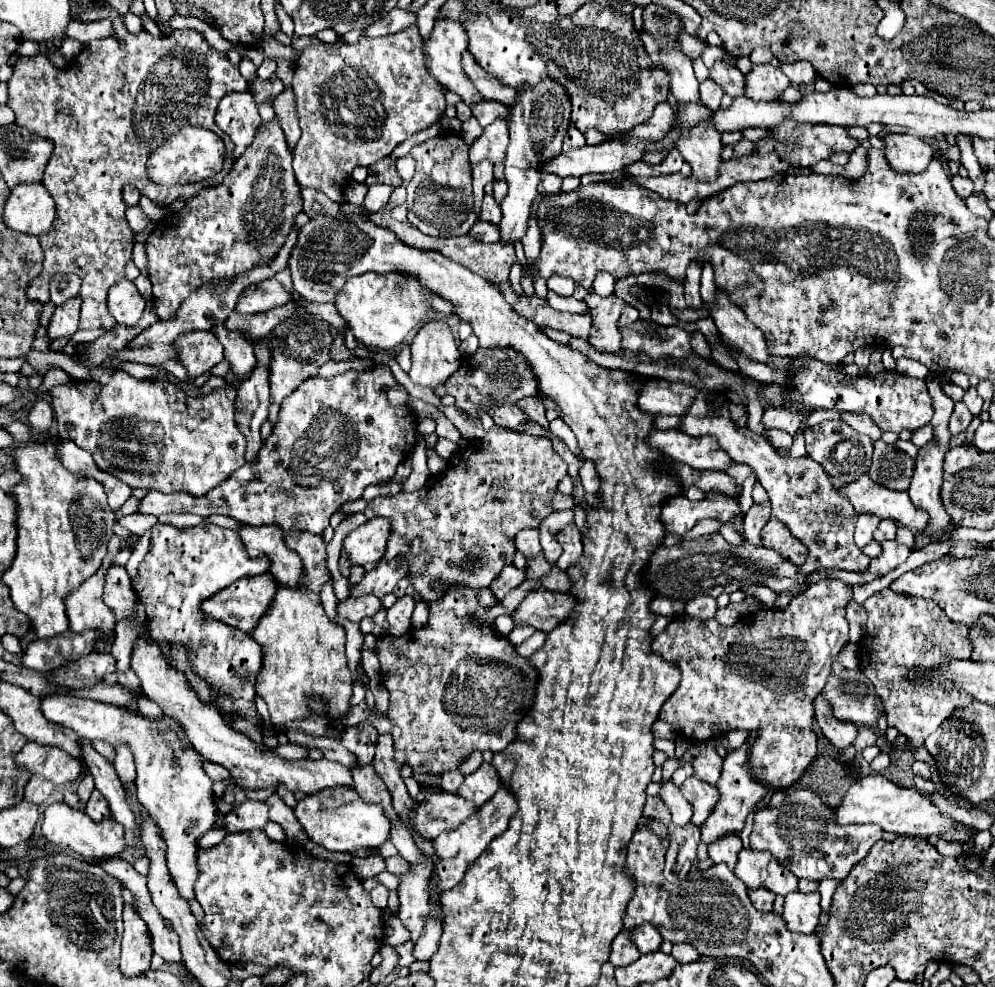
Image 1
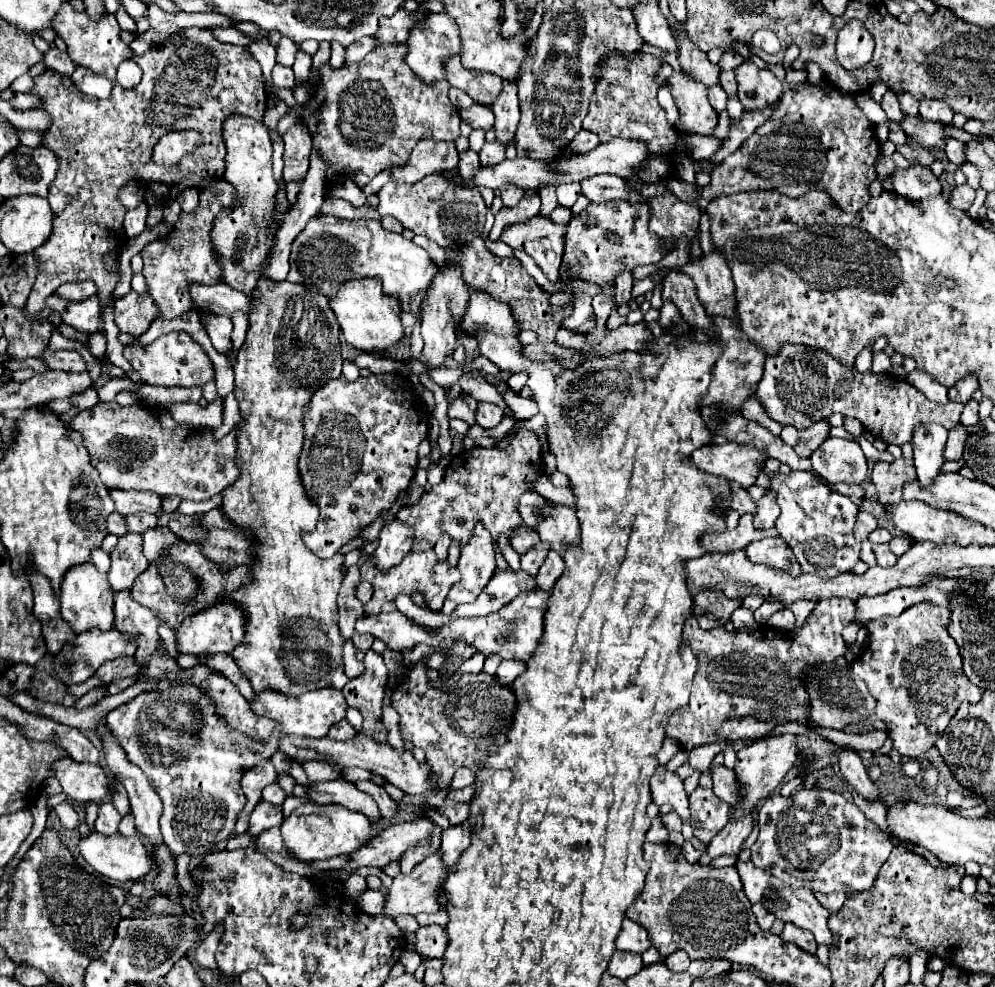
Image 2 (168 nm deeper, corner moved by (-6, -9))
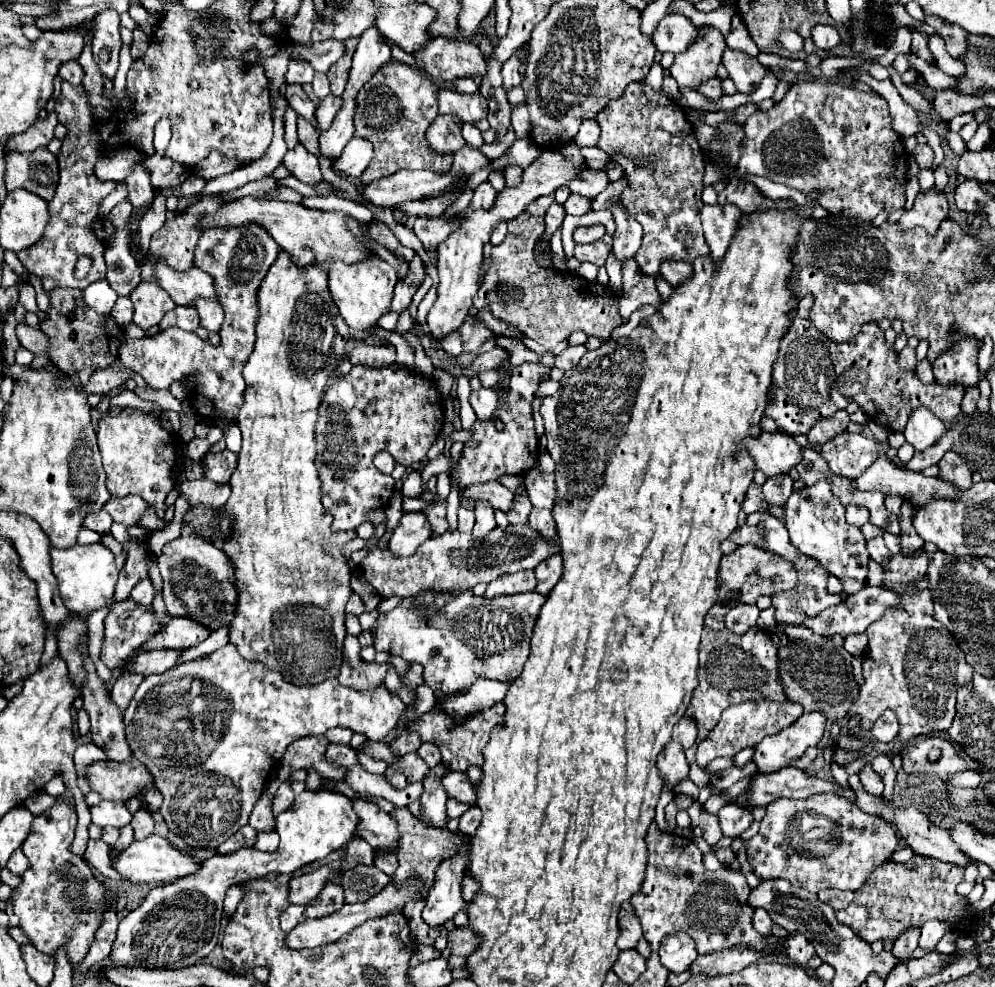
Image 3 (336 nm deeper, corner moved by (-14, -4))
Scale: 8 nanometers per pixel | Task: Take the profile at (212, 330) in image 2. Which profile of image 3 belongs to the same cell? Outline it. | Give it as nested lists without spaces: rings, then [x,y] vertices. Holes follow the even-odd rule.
[[[196,299],[194,307],[198,309],[200,315],[200,325],[208,331],[218,333],[224,321],[224,309],[220,307],[220,303],[216,301],[208,301],[208,299]]]

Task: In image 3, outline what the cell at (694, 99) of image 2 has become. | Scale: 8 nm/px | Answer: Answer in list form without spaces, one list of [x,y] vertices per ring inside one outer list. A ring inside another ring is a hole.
[[[712,27],[706,35],[700,35],[688,51],[676,55],[674,63],[670,65],[670,75],[680,87],[698,89],[702,83],[716,77],[724,49],[726,43],[722,33]]]

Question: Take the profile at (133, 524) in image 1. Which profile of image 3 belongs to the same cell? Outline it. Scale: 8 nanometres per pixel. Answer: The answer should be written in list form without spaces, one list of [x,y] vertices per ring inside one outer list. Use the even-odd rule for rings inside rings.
[[[194,533],[180,535],[178,539],[164,545],[158,559],[158,569],[164,581],[162,597],[172,617],[190,617],[210,629],[230,625],[236,609],[234,567],[218,547]]]

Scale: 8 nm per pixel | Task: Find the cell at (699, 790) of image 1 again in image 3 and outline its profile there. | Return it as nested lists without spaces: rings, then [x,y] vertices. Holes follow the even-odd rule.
[[[702,809],[700,813],[700,829],[702,829],[702,837],[706,839],[708,845],[714,845],[720,837],[722,837],[722,831],[718,827],[718,819],[714,813],[708,813]]]

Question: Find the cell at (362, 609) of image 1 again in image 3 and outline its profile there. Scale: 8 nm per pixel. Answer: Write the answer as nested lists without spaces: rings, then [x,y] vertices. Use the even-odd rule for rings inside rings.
[[[472,591],[454,593],[454,595],[436,595],[436,593],[420,593],[378,617],[378,627],[374,633],[374,647],[376,651],[390,651],[392,655],[400,655],[408,663],[422,663],[424,665],[424,683],[434,689],[438,697],[450,695],[458,689],[470,689],[474,677],[490,677],[498,681],[514,681],[528,655],[530,655],[530,637],[534,631],[534,623],[538,619],[540,607],[546,603],[546,595],[536,591],[524,595],[508,595],[508,597],[494,597],[484,599],[476,597]]]

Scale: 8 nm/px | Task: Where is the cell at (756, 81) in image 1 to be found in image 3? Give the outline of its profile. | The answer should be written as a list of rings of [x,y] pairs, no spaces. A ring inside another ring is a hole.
[[[726,49],[722,55],[722,63],[728,69],[728,75],[736,83],[736,89],[740,93],[754,91],[764,79],[764,75],[768,73],[768,69],[760,65],[756,57],[750,57],[748,53],[742,51]]]

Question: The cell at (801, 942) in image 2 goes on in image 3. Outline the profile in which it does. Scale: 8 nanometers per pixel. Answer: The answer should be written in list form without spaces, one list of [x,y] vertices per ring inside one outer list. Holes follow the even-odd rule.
[[[788,935],[784,939],[784,949],[786,949],[786,955],[800,967],[816,969],[822,965],[822,959],[816,955],[812,943],[808,943],[804,935]]]

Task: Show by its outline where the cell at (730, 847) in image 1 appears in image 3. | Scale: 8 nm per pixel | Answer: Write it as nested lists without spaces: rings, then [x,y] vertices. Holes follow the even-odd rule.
[[[736,803],[724,805],[718,811],[718,817],[720,817],[720,829],[722,829],[724,837],[740,837],[754,821],[752,811],[746,807],[740,807]]]

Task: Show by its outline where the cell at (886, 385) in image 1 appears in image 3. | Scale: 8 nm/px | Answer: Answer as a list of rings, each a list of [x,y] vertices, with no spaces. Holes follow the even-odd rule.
[[[804,297],[798,303],[798,313],[780,341],[778,359],[774,363],[766,415],[776,421],[780,431],[788,435],[806,435],[818,417],[828,417],[838,409],[846,409],[850,395],[866,413],[868,421],[888,431],[904,431],[908,415],[916,407],[928,407],[946,423],[954,423],[962,415],[960,403],[964,399],[964,389],[960,385],[924,385],[916,373],[902,371],[896,363],[896,351],[886,345],[884,333],[876,323],[866,323],[862,331],[846,343],[832,343],[806,321],[812,303],[812,297]]]

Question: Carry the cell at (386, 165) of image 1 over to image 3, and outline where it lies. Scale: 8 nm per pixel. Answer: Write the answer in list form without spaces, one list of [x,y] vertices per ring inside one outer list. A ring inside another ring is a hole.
[[[440,115],[426,131],[426,141],[438,155],[454,155],[460,147],[466,147],[462,137],[462,123],[452,115]]]

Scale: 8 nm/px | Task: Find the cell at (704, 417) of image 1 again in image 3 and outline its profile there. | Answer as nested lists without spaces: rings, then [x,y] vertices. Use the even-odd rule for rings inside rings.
[[[818,481],[814,487],[802,487],[790,495],[784,507],[786,527],[790,531],[792,545],[798,547],[804,555],[816,559],[822,567],[840,579],[856,579],[864,583],[870,559],[866,539],[858,527],[846,523],[844,511],[846,507],[834,497],[830,485],[826,481]]]

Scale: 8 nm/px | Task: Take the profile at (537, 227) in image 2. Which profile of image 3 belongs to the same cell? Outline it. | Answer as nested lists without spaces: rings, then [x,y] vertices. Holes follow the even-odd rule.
[[[592,225],[592,227],[576,227],[574,229],[574,241],[576,243],[594,243],[598,239],[602,239],[602,235],[606,233],[604,225]]]

